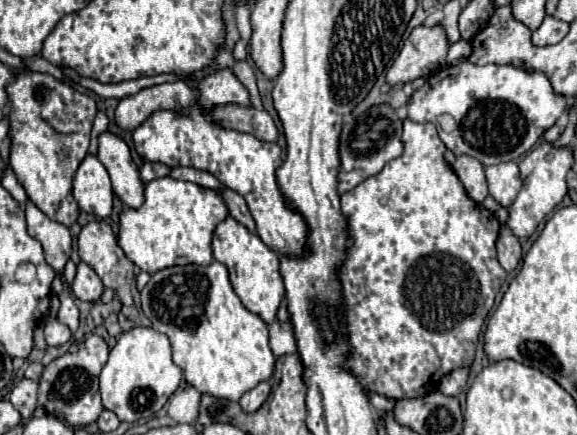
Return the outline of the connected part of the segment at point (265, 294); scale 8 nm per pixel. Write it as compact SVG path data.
M227 217L217 225L213 233L213 257L227 267L229 281L245 309L259 315L267 325L271 325L277 317L279 303L285 297L283 277L279 271L279 255L271 251L255 233L249 233L233 217Z

